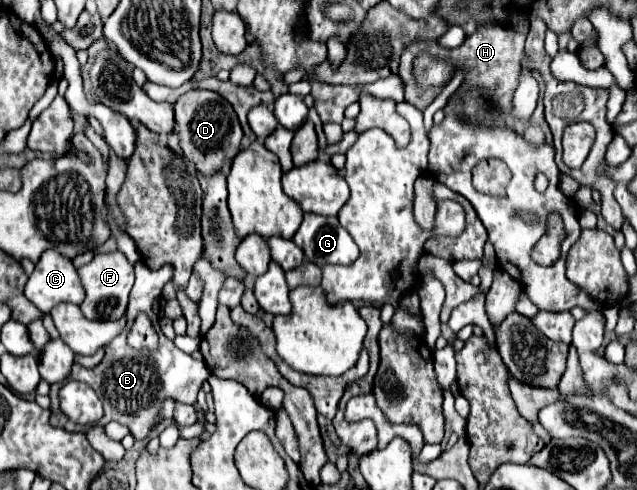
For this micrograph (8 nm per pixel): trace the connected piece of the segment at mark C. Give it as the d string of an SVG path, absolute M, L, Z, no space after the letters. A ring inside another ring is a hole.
M54 250L42 254L26 282L24 294L40 312L50 312L60 302L82 304L84 300L84 288L76 268L66 256Z

